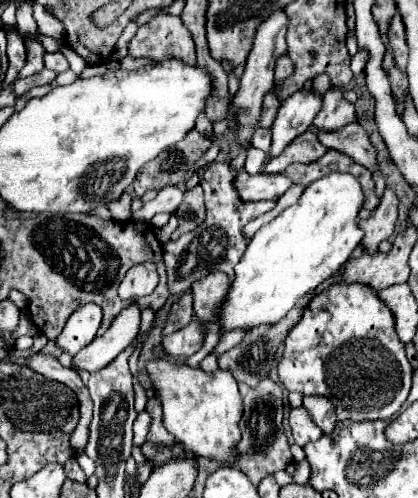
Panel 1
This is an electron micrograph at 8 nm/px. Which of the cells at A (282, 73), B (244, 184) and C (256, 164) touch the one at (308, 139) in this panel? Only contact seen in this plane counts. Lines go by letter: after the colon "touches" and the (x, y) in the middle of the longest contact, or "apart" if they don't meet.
A: apart
B: touches (272, 173)
C: touches (263, 164)

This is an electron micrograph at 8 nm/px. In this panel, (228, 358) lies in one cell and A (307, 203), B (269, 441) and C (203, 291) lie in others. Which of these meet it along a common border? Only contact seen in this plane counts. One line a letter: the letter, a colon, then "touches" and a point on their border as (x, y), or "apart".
A: touches (274, 323)
B: touches (250, 385)
C: apart

